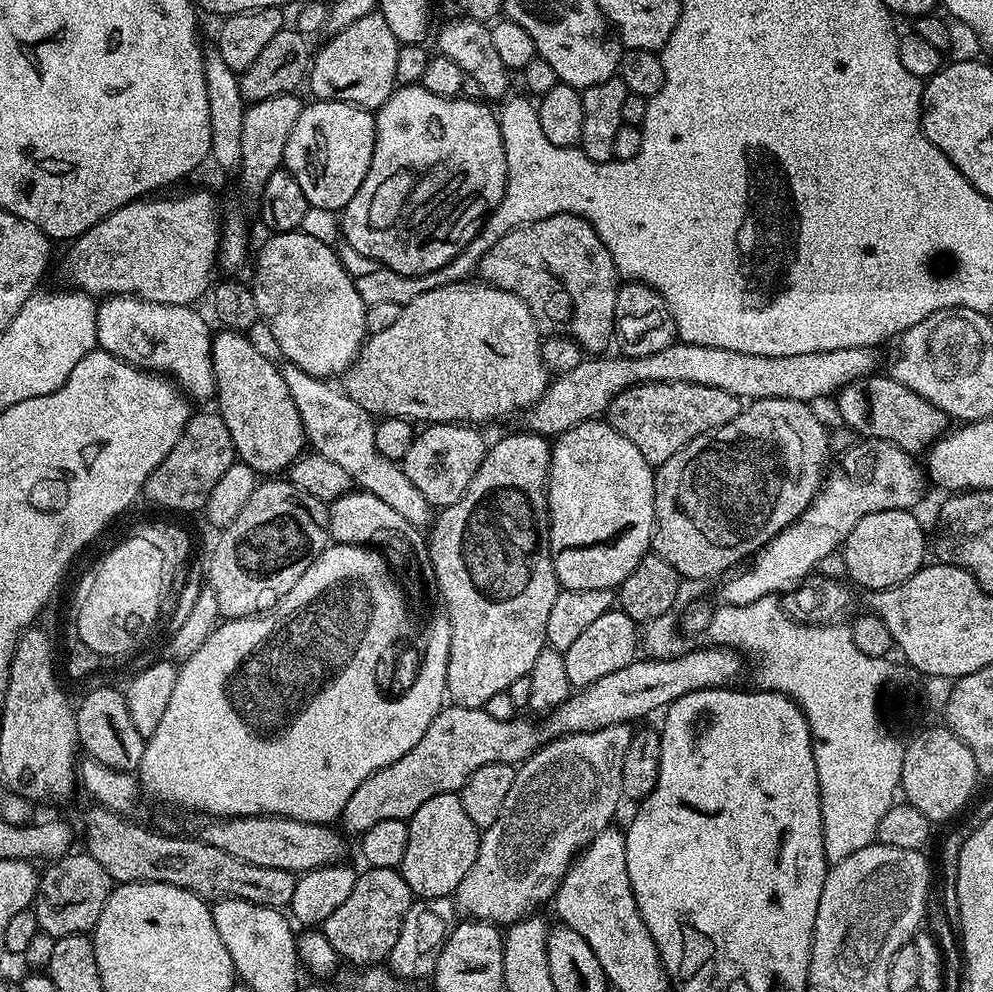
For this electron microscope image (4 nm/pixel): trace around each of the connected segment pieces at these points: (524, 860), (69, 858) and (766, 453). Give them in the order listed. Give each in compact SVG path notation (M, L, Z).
M614 724L605 728L598 728L593 732L575 732L569 736L560 736L556 740L551 740L549 744L539 748L529 760L516 768L514 786L510 786L510 794L506 794L506 802L502 802L502 811L498 813L498 818L490 827L483 829L478 846L478 858L474 858L474 866L466 870L466 878L458 882L454 893L454 903L456 911L461 917L469 920L489 920L497 926L507 926L520 920L523 916L535 913L539 904L544 904L553 899L556 895L556 888L562 882L564 875L568 873L568 868L576 859L578 853L585 848L603 828L609 827L616 816L616 807L622 804L620 787L622 786L622 758L626 755L626 746L630 746L630 738L633 729L628 724Z
M69 854L60 860L49 863L43 869L36 885L34 911L38 918L38 926L48 936L83 936L95 929L98 918L102 918L102 910L106 906L108 896L113 890L114 882L102 870L102 866L87 854Z
M770 398L769 400L753 400L747 406L741 407L740 413L726 426L718 426L698 438L694 438L674 458L655 469L656 493L654 494L654 510L656 511L656 531L652 533L651 551L655 555L666 558L670 566L685 581L704 580L707 576L716 576L719 572L727 573L735 569L739 560L747 561L765 548L786 526L790 526L805 510L812 505L816 493L820 491L825 479L828 464L828 428L820 421L811 403L802 400L787 400L786 398Z

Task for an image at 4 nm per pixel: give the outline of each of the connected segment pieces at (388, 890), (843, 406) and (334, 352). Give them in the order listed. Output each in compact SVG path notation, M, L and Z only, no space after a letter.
M369 867L361 871L354 882L354 890L346 897L346 902L326 918L322 931L339 959L363 966L380 966L385 963L398 942L398 930L402 930L402 918L410 910L413 894L396 868Z
M891 374L880 375L864 376L840 389L835 400L841 418L854 431L861 432L861 437L885 440L913 454L931 448L949 431L950 417L938 406L926 402L922 394L914 394L914 390L902 386L902 382L895 380Z
M277 232L267 238L256 256L256 273L250 279L262 324L268 327L287 363L317 378L339 377L359 356L360 345L366 339L366 306L362 298L358 298L354 277L342 266L339 251L333 245L306 232Z

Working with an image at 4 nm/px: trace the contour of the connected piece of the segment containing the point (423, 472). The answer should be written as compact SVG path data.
M460 422L451 424L428 424L425 432L421 431L415 442L406 450L402 467L406 478L418 486L422 498L431 504L433 509L448 508L470 486L474 474L478 474L478 466L482 466L482 458L486 451L486 443L479 436L477 429L465 426Z

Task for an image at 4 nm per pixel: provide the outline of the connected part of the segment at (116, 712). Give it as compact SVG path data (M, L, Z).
M96 688L81 698L75 705L76 725L78 726L79 747L84 748L89 757L114 770L135 773L142 762L146 737L138 734L134 718L126 706L123 691L116 688Z

